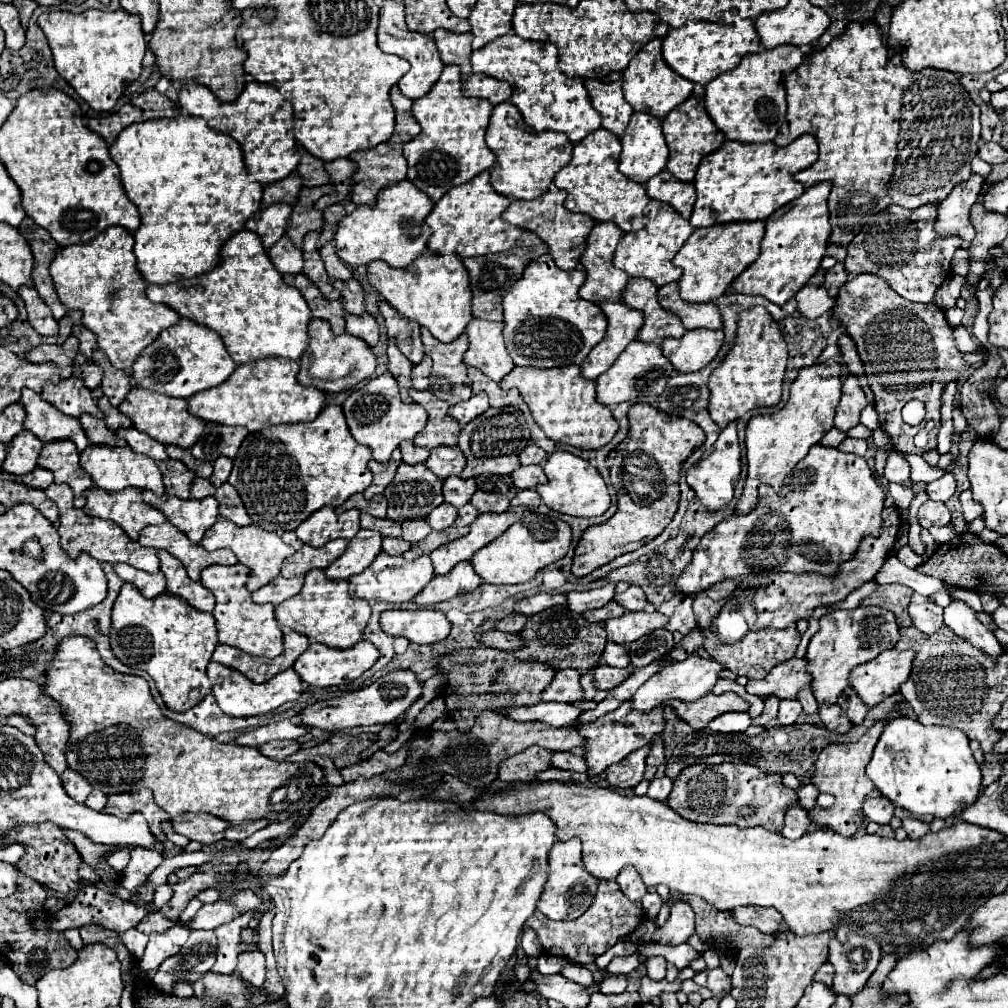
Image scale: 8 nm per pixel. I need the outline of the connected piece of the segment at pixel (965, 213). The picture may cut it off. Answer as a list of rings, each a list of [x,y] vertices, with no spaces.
[[[971,175],[969,181],[957,185],[951,195],[939,205],[935,231],[941,237],[947,235],[959,235],[965,241],[971,241],[975,237],[975,229],[971,225],[971,207],[975,205],[975,199],[979,197],[979,191],[983,187],[981,175]]]

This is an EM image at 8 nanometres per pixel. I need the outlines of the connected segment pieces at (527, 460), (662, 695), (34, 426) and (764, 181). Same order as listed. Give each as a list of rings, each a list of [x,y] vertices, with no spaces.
[[[529,445],[529,447],[525,447],[521,451],[519,459],[521,459],[521,465],[531,465],[531,463],[541,465],[547,459],[547,453],[541,447],[537,447],[537,445]]]
[[[689,655],[685,661],[677,661],[673,665],[663,667],[659,673],[655,673],[651,679],[647,679],[637,693],[631,697],[631,707],[635,711],[651,711],[659,705],[663,705],[663,701],[671,701],[671,699],[679,699],[679,701],[697,701],[703,695],[707,695],[711,691],[711,687],[715,685],[715,681],[719,679],[719,671],[723,671],[723,665],[717,661],[707,661],[699,655]]]
[[[23,389],[19,403],[25,407],[25,413],[27,413],[25,423],[23,423],[25,429],[29,429],[43,443],[69,439],[77,445],[79,451],[87,449],[89,439],[79,427],[79,421],[71,419],[69,415],[63,415],[59,409],[45,403],[39,393],[31,389]]]
[[[803,135],[787,147],[777,147],[775,143],[755,145],[755,143],[725,141],[723,147],[719,147],[719,151],[705,155],[705,159],[701,159],[701,163],[699,163],[697,175],[693,179],[693,185],[697,189],[697,201],[695,201],[689,223],[697,229],[697,227],[713,227],[713,225],[721,225],[721,223],[765,221],[771,213],[775,213],[779,207],[791,203],[805,191],[805,187],[793,179],[793,173],[807,169],[811,163],[815,163],[815,159],[819,155],[817,149],[819,149],[817,139],[813,139],[813,135]]]

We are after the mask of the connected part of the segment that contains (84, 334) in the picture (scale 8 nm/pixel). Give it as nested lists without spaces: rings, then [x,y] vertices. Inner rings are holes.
[[[75,325],[73,335],[79,339],[79,353],[83,353],[87,361],[91,361],[91,353],[93,353],[93,349],[97,345],[97,337],[83,325]]]

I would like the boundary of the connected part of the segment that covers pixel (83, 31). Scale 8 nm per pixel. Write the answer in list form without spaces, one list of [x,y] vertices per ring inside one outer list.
[[[87,9],[79,15],[65,11],[47,11],[39,15],[37,23],[43,29],[53,51],[57,73],[93,111],[111,111],[121,93],[139,79],[147,45],[137,15],[129,15],[123,9]]]

